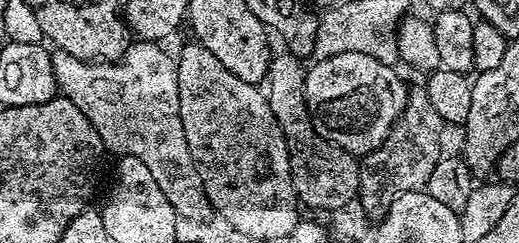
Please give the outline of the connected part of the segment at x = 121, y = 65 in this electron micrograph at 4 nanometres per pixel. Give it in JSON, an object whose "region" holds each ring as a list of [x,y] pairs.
{"region":[[[139,39],[128,44],[126,52],[118,61],[82,61],[55,49],[51,53],[51,62],[58,92],[71,100],[85,115],[85,119],[89,119],[89,123],[93,123],[104,150],[115,153],[117,157],[131,156],[141,160],[182,220],[203,221],[209,215],[212,216],[211,202],[204,194],[200,173],[185,140],[180,115],[177,63],[172,54],[170,56],[163,50],[158,42]]]}

